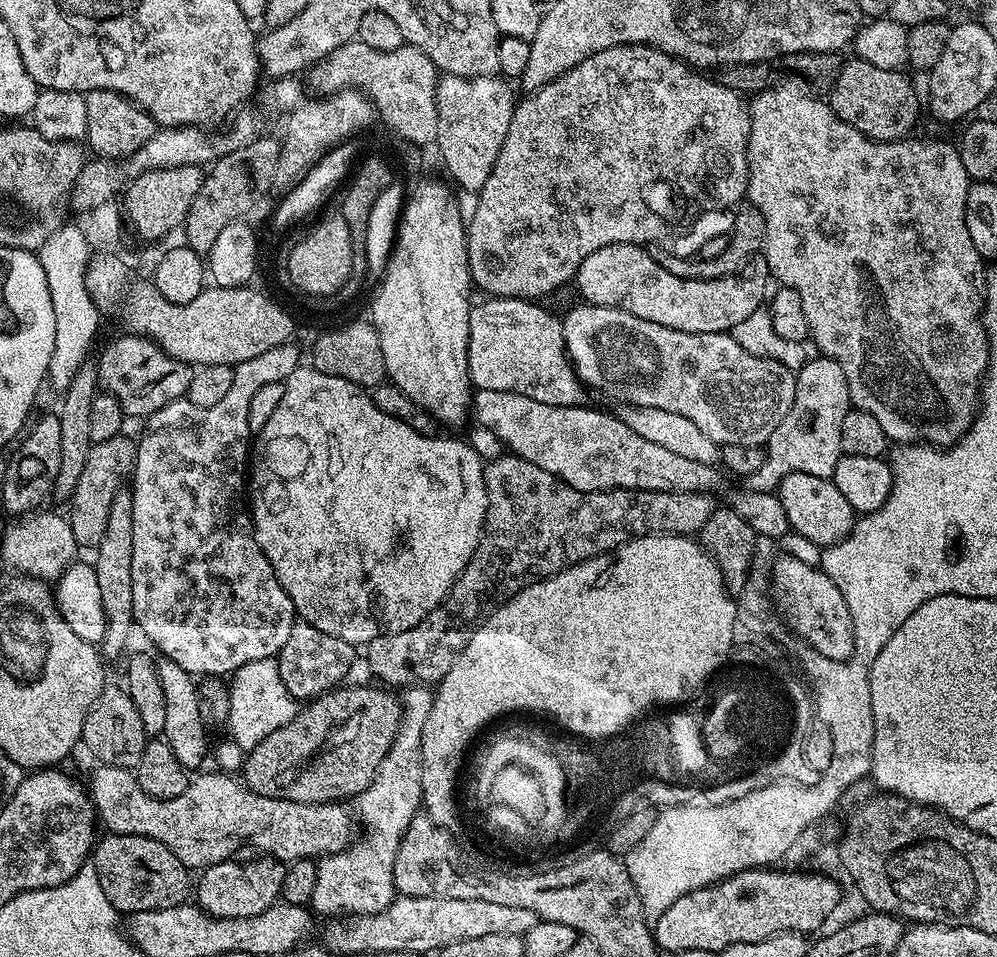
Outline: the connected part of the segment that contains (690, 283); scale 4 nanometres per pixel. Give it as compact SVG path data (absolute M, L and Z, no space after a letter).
M611 244L602 246L602 250L594 250L594 254L587 256L582 266L578 266L574 277L574 285L580 291L579 299L583 303L597 304L603 308L626 310L626 314L634 314L634 318L646 318L646 322L658 322L658 326L674 330L731 333L738 322L745 321L750 314L762 307L769 295L770 273L763 255L753 256L748 264L742 266L742 270L729 276L720 276L717 280L693 280L674 274L648 252L651 251L647 247L638 244Z

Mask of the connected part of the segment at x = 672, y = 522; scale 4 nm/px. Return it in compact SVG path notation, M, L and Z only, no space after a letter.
M501 454L489 459L484 464L484 481L486 482L486 498L488 499L484 529L478 538L478 546L474 550L470 562L466 562L462 574L452 583L448 597L437 608L430 610L430 614L426 614L426 618L422 618L422 622L418 622L416 626L410 626L410 630L402 630L393 636L379 636L367 644L368 664L372 667L373 674L380 679L377 681L381 685L391 686L396 690L403 690L409 686L435 686L439 684L441 678L450 670L454 654L459 654L466 647L469 638L472 637L473 632L476 631L481 621L493 610L499 608L508 597L516 595L517 592L521 592L527 585L537 580L546 580L548 577L555 576L557 572L570 567L572 564L580 564L584 560L600 556L604 552L610 552L622 544L627 544L630 540L637 540L639 536L692 536L699 533L702 526L706 526L706 518L710 518L710 514L718 507L717 501L712 501L713 497L707 492L655 492L654 490L630 490L629 488L611 488L605 492L574 490L574 486L562 482L554 474L550 474L546 470L542 470L531 462L513 454Z

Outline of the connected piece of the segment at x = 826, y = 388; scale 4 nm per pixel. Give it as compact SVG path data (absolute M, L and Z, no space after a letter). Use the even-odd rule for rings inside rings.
M816 354L806 359L795 373L795 378L794 402L790 410L786 410L786 418L782 418L774 434L770 434L762 466L758 466L753 476L747 477L746 488L749 492L775 493L785 478L799 472L830 478L838 466L842 455L842 418L846 418L849 408L853 407L846 374L842 374L842 366L838 366L838 362L834 362L829 356Z

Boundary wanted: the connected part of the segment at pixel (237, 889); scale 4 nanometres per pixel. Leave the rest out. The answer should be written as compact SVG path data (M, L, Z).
M229 858L220 864L212 864L199 873L200 881L194 884L194 900L200 911L207 912L217 918L254 918L280 900L280 887L284 877L285 865L281 861L271 858L256 858L245 864L235 864L235 859Z

